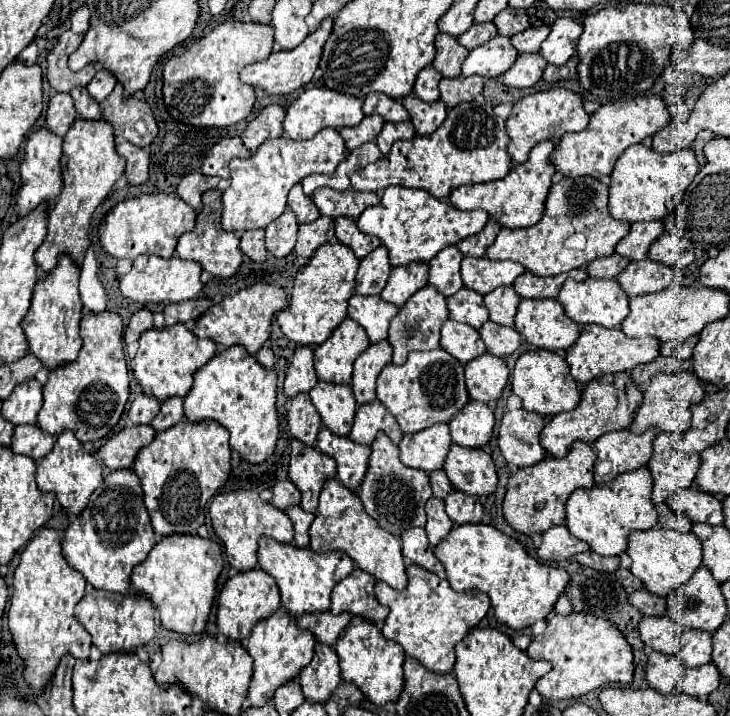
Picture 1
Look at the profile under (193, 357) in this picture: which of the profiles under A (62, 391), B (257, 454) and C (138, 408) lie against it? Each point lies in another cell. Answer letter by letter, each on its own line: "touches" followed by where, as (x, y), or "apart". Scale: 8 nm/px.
A: touches (131, 374)
B: touches (195, 373)
C: touches (151, 396)

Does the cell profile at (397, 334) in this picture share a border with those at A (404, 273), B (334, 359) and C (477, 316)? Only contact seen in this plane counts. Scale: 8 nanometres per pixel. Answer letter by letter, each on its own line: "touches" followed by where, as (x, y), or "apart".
A: touches (412, 294)
B: apart
C: touches (447, 308)

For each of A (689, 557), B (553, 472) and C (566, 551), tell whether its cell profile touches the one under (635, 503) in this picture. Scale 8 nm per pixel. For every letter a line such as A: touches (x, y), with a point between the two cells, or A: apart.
A: touches (637, 530)
B: touches (569, 497)
C: touches (576, 536)

